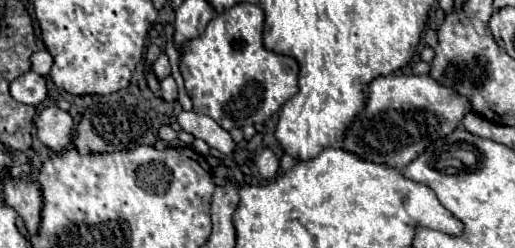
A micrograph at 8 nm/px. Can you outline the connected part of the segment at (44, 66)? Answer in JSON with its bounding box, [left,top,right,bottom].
[32,51,54,75]

